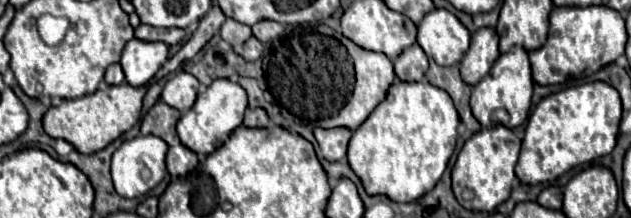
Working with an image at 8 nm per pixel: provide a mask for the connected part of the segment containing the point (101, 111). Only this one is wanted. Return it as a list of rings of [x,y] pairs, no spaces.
[[[123,82],[117,86],[107,86],[77,100],[61,100],[61,104],[51,106],[45,112],[43,128],[51,138],[63,138],[71,142],[81,154],[99,152],[123,132],[133,128],[133,124],[141,116],[141,100],[147,88],[149,86],[131,86],[129,82]]]

